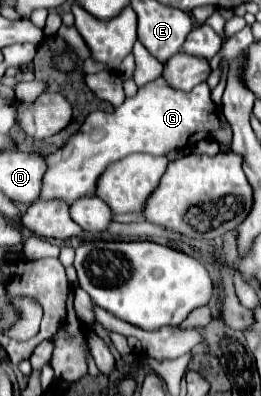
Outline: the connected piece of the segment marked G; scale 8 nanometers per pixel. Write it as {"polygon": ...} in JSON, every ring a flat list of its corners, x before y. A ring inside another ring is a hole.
{"polygon":[[158,77,156,81,140,87,134,97,126,97,114,113,90,113,80,131,74,133,64,147,46,157,48,171,44,175,40,199,64,199,72,203,80,197,94,195,94,187,102,171,106,171,110,163,116,163,132,153,168,155,170,151,192,147,202,139,214,139,220,145,230,147,230,135,230,123,222,123,218,117,206,83,200,83,186,93,170,87,162,77],[92,129,104,129,104,137,100,141,92,141]]}

